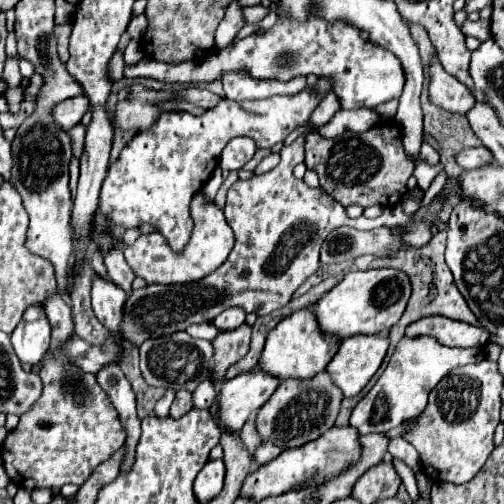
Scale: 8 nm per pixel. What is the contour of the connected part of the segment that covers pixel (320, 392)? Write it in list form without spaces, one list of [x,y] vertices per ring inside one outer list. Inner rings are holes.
[[[326,372],[316,374],[308,380],[282,380],[272,398],[258,410],[256,428],[262,440],[274,440],[282,450],[304,446],[320,438],[334,426],[342,402],[342,390],[330,380]]]

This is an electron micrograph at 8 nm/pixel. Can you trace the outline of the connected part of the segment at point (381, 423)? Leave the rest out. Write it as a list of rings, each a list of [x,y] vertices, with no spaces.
[[[428,336],[404,338],[396,346],[384,374],[352,410],[350,426],[354,426],[358,434],[388,432],[400,426],[404,420],[418,416],[426,408],[430,390],[446,376],[446,372],[450,372],[450,368],[470,362],[476,364],[480,360],[484,360],[484,352],[480,348],[446,348],[436,340],[430,340]]]

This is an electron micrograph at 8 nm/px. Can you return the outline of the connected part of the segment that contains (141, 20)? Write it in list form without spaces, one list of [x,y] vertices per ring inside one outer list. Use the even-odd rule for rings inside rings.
[[[140,14],[140,16],[134,16],[132,18],[132,22],[130,22],[130,26],[128,26],[128,36],[132,38],[132,40],[140,40],[142,38],[142,34],[146,32],[146,16],[144,14]]]

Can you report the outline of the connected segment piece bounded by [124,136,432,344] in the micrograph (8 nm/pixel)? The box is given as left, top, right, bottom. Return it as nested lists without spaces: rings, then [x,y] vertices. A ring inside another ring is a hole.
[[[300,136],[292,146],[284,146],[280,150],[280,164],[260,176],[254,176],[246,182],[238,180],[228,190],[224,216],[228,226],[234,230],[236,244],[226,258],[226,262],[202,278],[200,282],[176,284],[176,286],[146,286],[142,290],[134,290],[126,300],[126,316],[124,328],[126,338],[134,344],[140,344],[146,338],[168,336],[178,330],[186,330],[190,324],[212,322],[214,316],[224,312],[226,308],[238,306],[246,314],[266,316],[282,306],[286,306],[292,294],[318,270],[318,252],[324,238],[336,226],[354,226],[358,230],[374,230],[374,228],[402,228],[404,244],[422,246],[432,236],[432,226],[424,220],[414,220],[414,216],[404,214],[402,206],[384,208],[382,216],[370,218],[348,218],[342,204],[338,204],[332,196],[326,196],[320,188],[308,188],[304,180],[292,176],[296,164],[302,162],[302,140]]]

